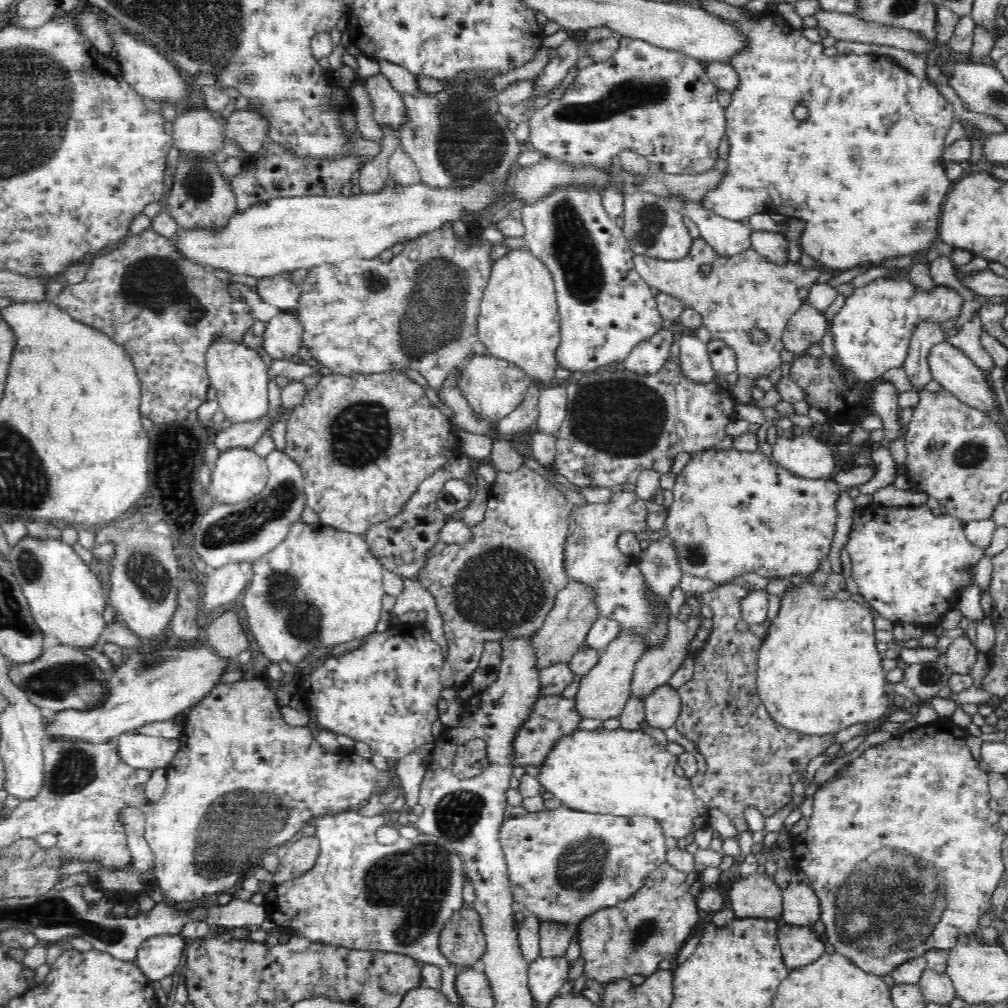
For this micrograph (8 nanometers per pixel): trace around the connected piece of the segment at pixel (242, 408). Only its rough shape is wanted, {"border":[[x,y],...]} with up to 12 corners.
{"border":[[215,332],[203,361],[231,423],[269,407],[267,366],[242,339]]}

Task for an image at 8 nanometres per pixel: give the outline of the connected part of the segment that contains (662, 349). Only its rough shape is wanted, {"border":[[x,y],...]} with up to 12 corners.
{"border":[[675,324],[637,344],[622,366],[641,375],[655,373],[670,357]]}

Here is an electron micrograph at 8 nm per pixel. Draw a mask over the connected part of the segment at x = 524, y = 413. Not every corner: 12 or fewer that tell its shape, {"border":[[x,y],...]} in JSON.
{"border":[[529,384],[518,406],[496,422],[503,434],[536,425],[540,384]]}

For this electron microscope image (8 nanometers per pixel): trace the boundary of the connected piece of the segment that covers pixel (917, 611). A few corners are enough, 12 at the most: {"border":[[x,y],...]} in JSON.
{"border":[[928,507],[854,509],[862,601],[935,627],[984,550]]}

